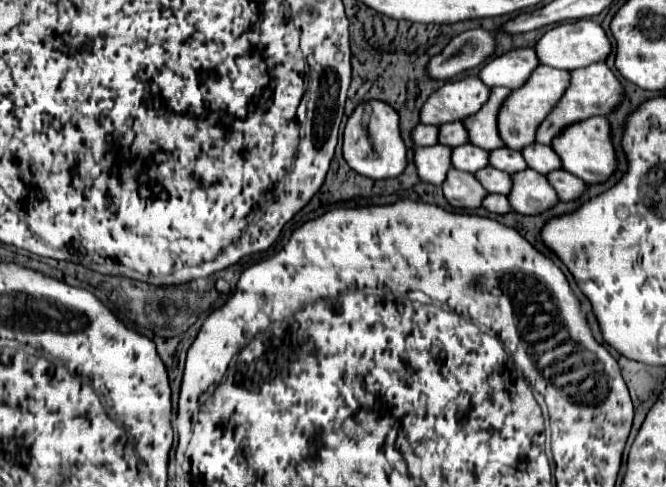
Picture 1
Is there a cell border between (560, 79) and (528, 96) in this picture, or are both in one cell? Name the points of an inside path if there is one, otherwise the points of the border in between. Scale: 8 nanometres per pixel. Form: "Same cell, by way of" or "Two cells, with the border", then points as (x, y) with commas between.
Same cell, by way of (544, 94)

